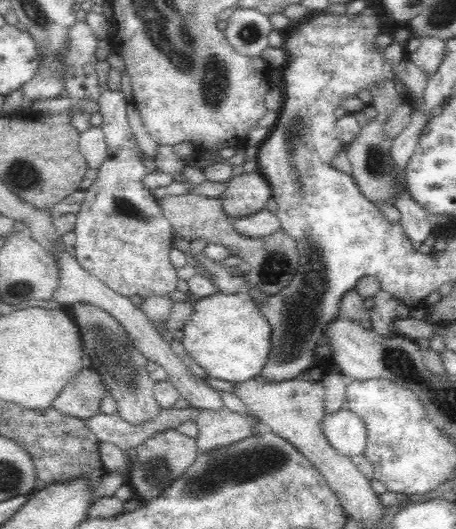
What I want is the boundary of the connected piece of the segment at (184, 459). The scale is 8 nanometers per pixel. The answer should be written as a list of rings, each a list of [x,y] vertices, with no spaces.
[[[177,429],[158,432],[152,438],[145,440],[136,447],[137,459],[130,464],[130,478],[128,485],[134,493],[134,497],[146,502],[163,494],[167,486],[173,484],[191,464],[195,463],[198,456],[196,440],[180,434]]]

